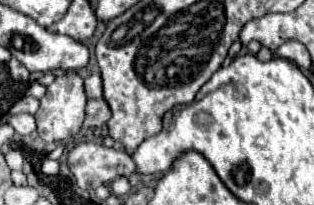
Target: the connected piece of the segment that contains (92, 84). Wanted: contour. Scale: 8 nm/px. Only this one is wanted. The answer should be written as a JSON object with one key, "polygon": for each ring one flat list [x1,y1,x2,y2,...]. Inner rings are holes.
{"polygon":[[92,72,90,76,86,76,84,86,86,86,88,98,102,98,102,78,98,72]]}

